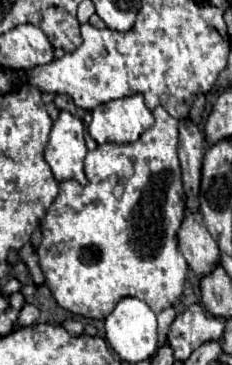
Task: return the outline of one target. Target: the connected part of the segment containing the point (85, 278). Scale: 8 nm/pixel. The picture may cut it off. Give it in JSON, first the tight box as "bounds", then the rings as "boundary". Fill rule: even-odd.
{"bounds":[38,105,188,319],"boundary":[[[160,105],[152,113],[156,123],[138,141],[128,145],[106,143],[88,151],[84,161],[88,183],[62,181],[58,185],[58,197],[42,221],[42,243],[38,247],[40,269],[58,305],[74,315],[106,319],[122,297],[138,297],[160,313],[170,305],[178,305],[182,295],[188,263],[176,247],[176,231],[184,217],[184,189],[176,155],[178,119]]]}

